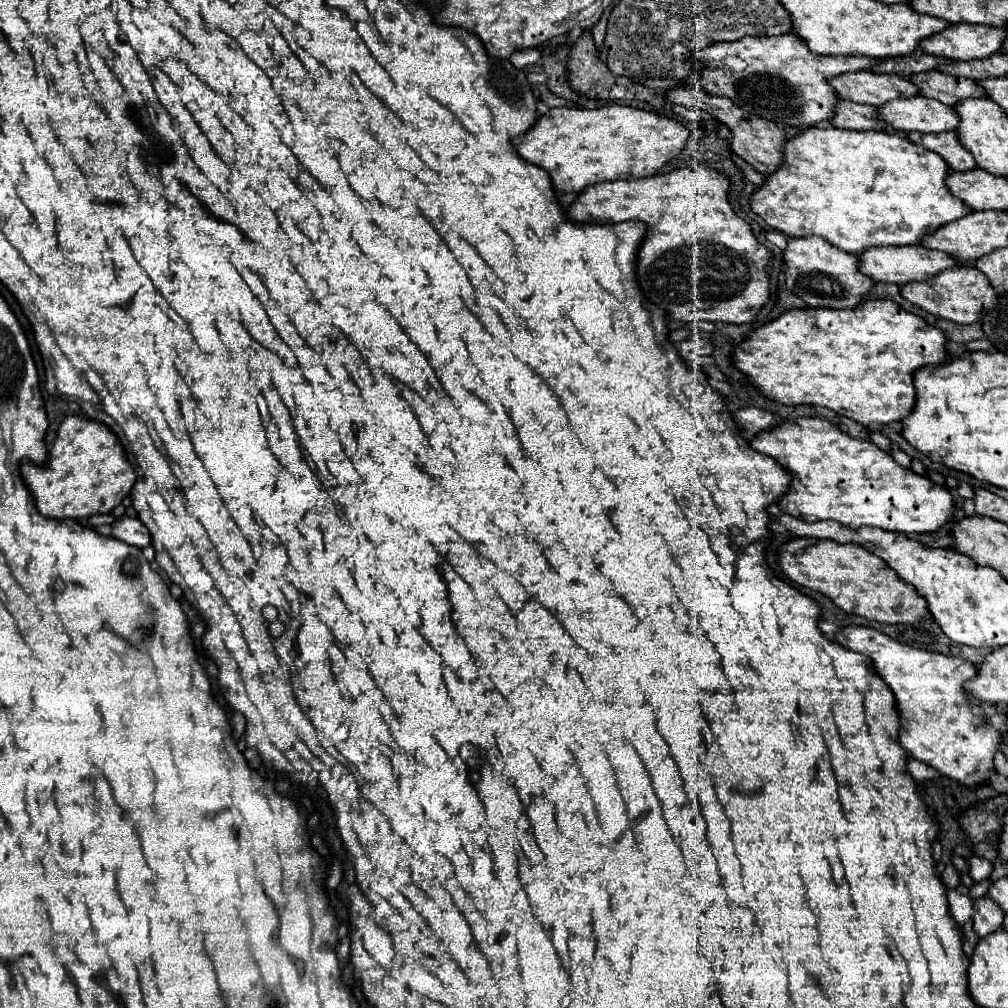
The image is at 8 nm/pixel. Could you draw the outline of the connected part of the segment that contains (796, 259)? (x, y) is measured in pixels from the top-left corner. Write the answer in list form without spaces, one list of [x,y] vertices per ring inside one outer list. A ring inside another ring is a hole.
[[[791,237],[787,239],[787,249],[783,251],[783,255],[787,263],[785,285],[809,307],[855,309],[875,287],[875,281],[859,271],[859,255],[839,251],[839,247],[831,245],[823,237]]]

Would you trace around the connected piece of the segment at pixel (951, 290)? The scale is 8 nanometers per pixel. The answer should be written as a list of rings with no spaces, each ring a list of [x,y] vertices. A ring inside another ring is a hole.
[[[959,265],[955,269],[945,269],[943,273],[937,273],[935,277],[931,277],[931,281],[907,283],[901,287],[901,295],[913,305],[925,309],[927,313],[933,313],[937,317],[949,319],[953,323],[963,323],[963,325],[979,321],[983,317],[983,311],[995,309],[999,301],[999,295],[989,285],[989,279],[973,265]]]

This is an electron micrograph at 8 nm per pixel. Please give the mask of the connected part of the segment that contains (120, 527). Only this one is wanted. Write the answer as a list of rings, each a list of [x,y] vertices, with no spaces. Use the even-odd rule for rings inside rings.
[[[123,515],[111,527],[113,527],[113,535],[121,541],[127,541],[127,543],[137,545],[137,547],[149,547],[151,545],[151,537],[149,537],[151,533],[137,517]]]

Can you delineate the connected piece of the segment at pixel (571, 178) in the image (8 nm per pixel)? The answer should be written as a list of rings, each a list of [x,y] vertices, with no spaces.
[[[605,105],[599,109],[549,109],[531,131],[515,137],[511,143],[525,161],[539,165],[551,175],[557,191],[579,193],[601,181],[657,175],[663,165],[685,151],[689,139],[691,129],[675,119],[627,105]]]

